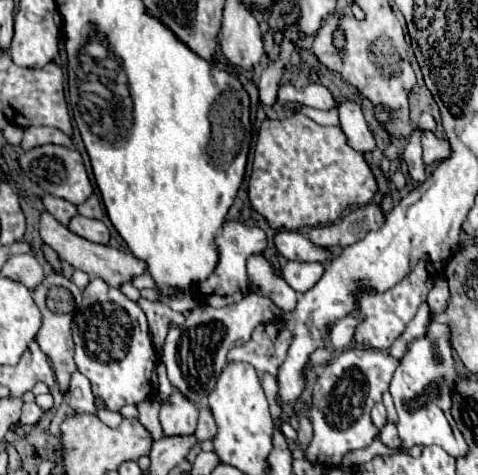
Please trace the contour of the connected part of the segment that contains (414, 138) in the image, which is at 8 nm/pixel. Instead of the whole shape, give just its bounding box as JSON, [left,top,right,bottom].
[405,131,427,183]

